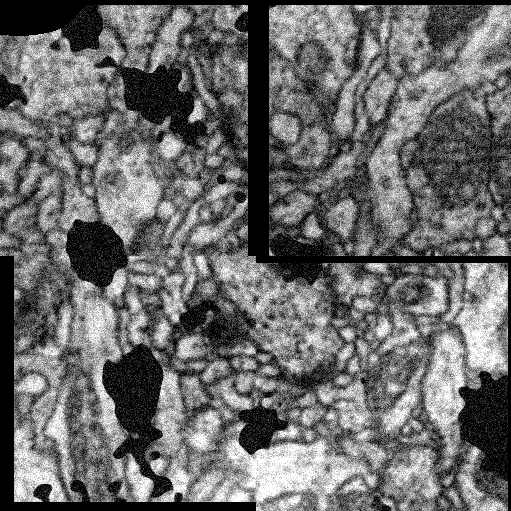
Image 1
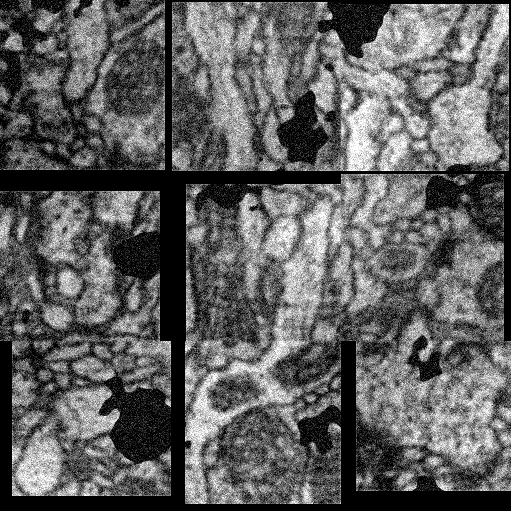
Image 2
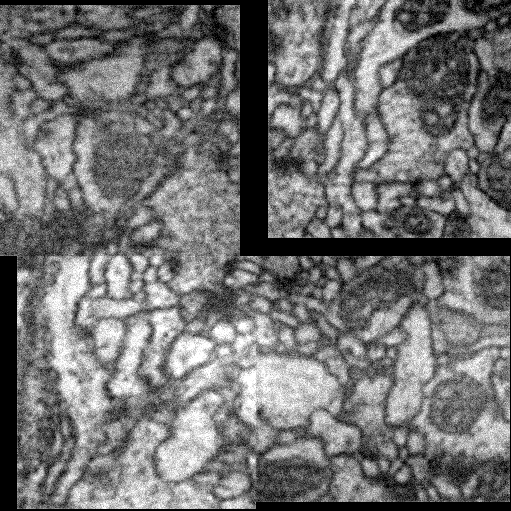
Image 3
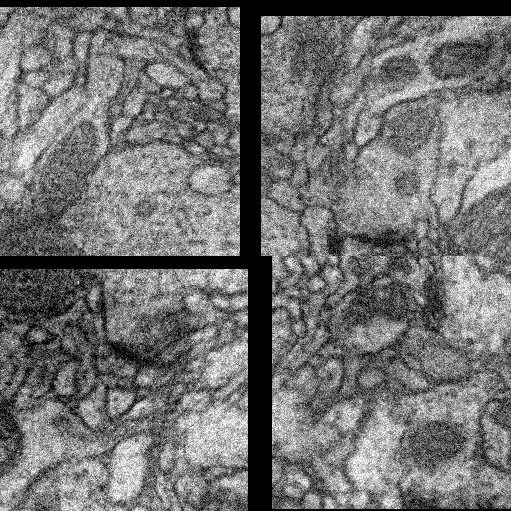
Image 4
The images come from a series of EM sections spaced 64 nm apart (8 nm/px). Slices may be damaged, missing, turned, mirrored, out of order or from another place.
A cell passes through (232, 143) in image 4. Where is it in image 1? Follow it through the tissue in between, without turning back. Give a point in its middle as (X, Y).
(293, 210)

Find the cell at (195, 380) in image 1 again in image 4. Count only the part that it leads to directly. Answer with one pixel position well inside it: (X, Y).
(92, 409)

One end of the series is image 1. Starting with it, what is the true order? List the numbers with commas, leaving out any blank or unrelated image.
1, 2, 3, 4

